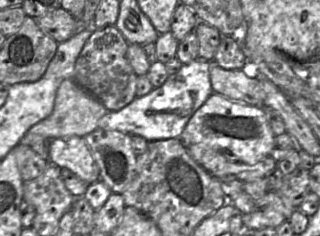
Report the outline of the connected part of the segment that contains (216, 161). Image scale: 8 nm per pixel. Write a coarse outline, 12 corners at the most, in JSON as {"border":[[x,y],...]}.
{"border":[[198,144],[193,158],[220,181],[268,177],[278,162],[271,155],[254,164],[230,161]]}

